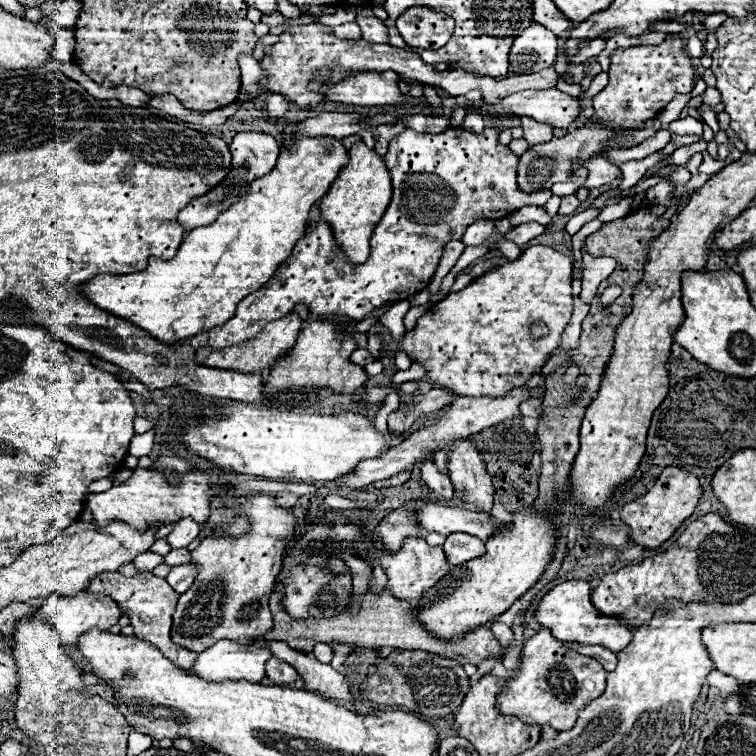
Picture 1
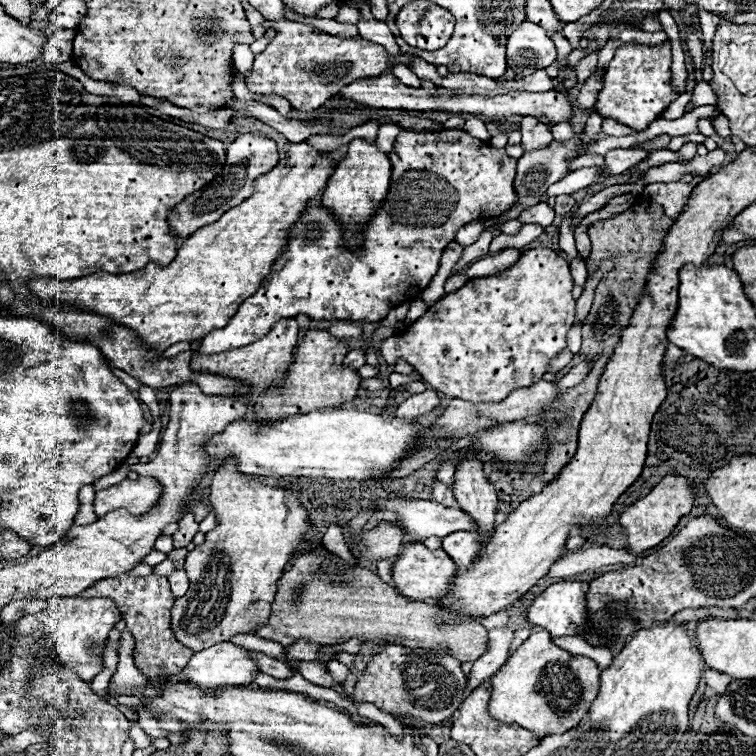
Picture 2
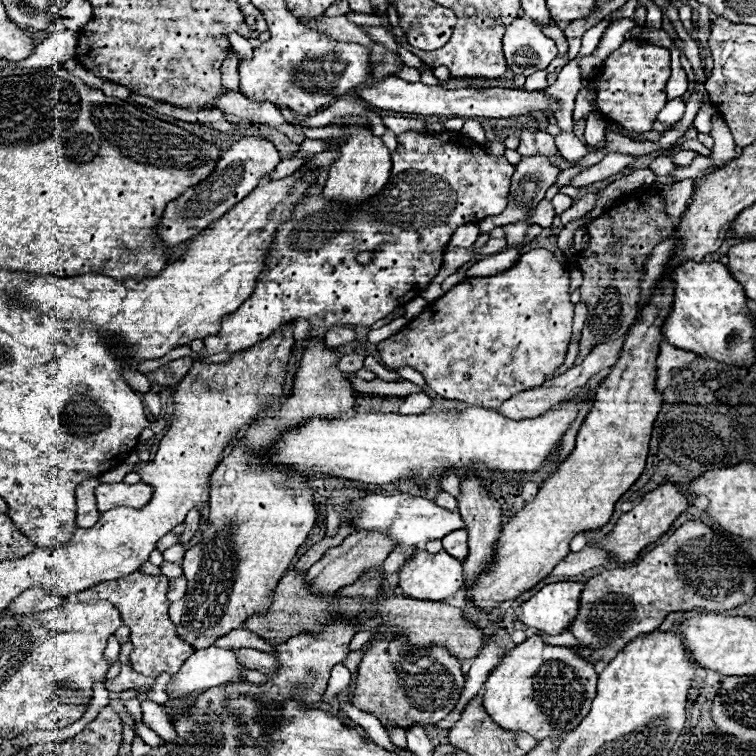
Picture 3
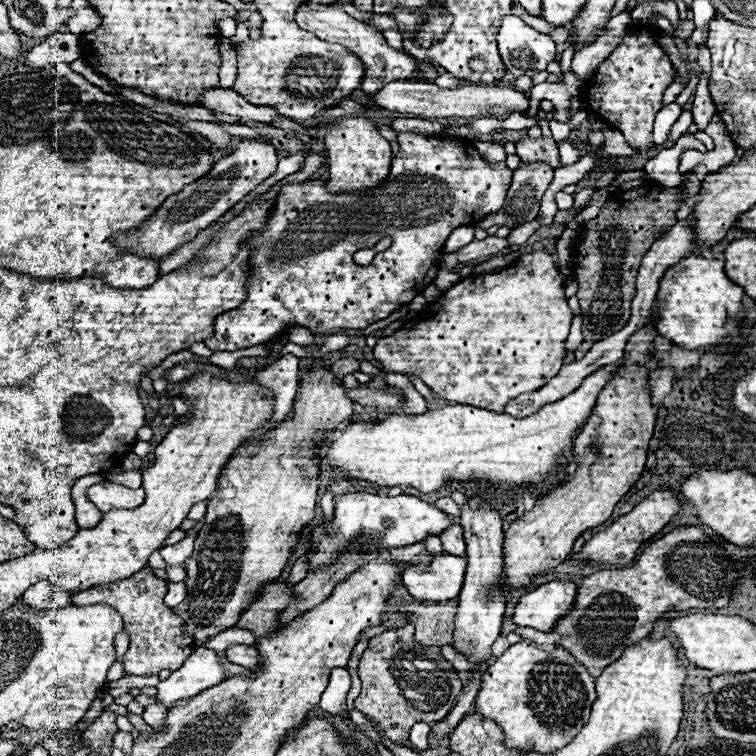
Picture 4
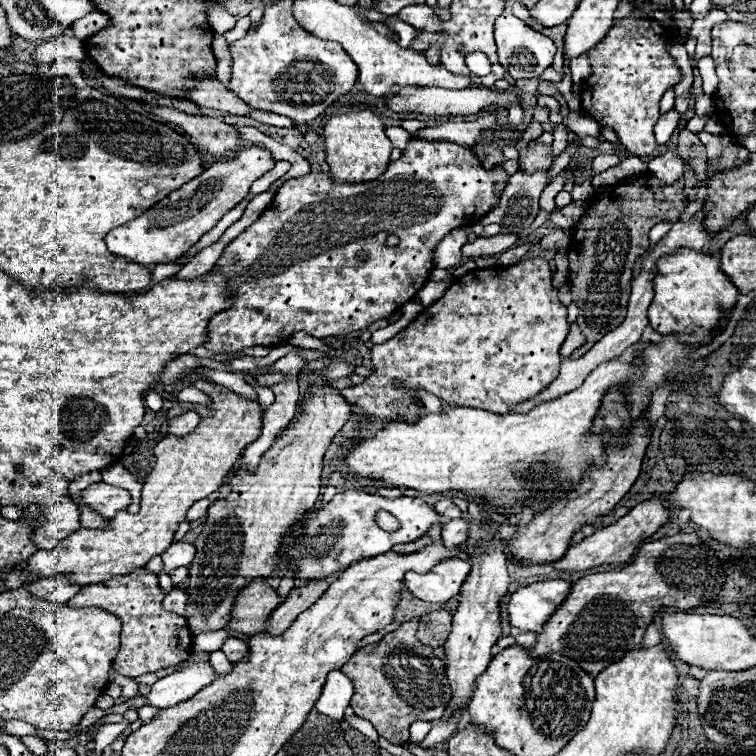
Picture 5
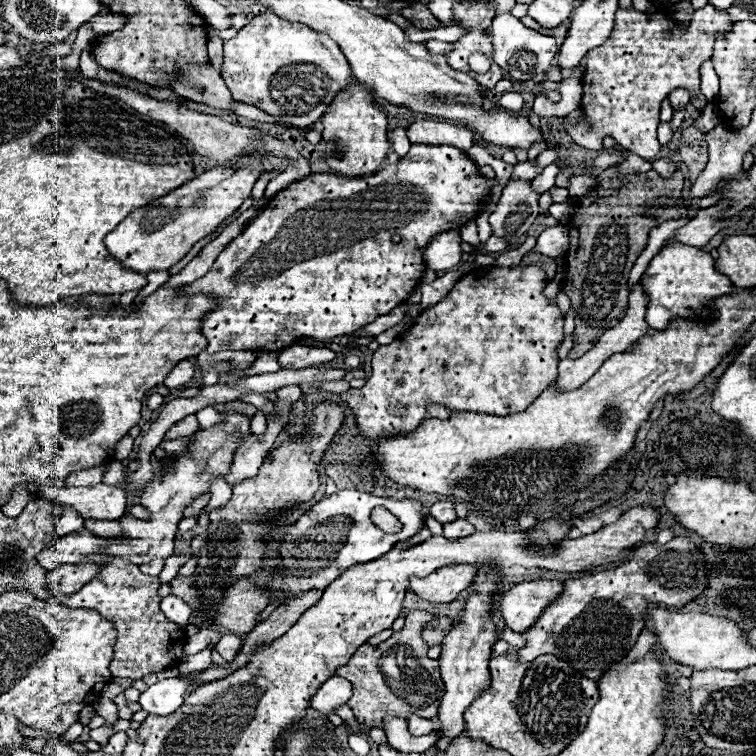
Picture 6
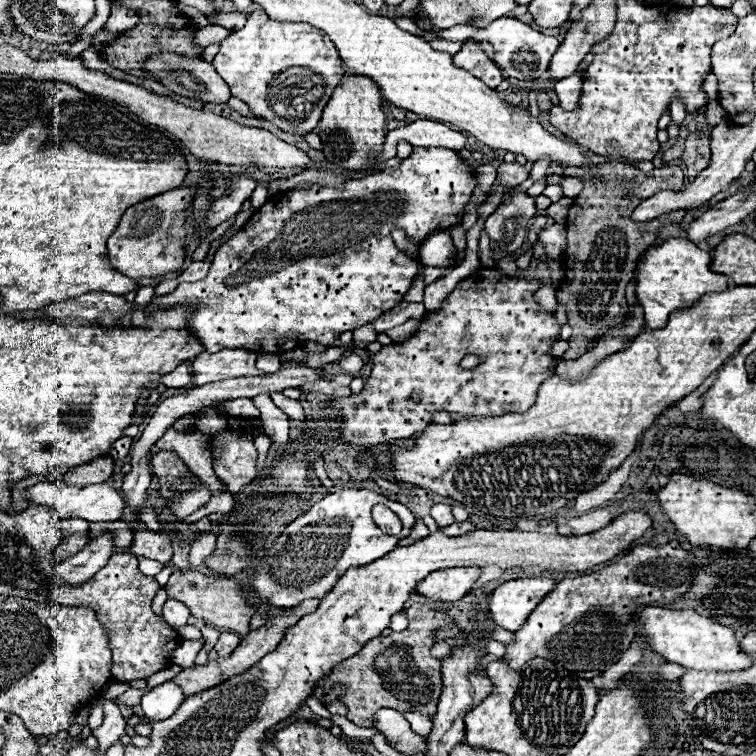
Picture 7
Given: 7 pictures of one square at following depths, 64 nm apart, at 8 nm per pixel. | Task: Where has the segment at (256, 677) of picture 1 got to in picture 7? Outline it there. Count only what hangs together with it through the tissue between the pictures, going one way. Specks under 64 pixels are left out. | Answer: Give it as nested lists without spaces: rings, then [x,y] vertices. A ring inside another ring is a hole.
[[[164,682],[152,688],[152,692],[144,694],[140,706],[148,720],[166,720],[176,712],[176,708],[182,702],[184,702],[184,696],[180,688],[176,688],[176,684],[172,682]]]

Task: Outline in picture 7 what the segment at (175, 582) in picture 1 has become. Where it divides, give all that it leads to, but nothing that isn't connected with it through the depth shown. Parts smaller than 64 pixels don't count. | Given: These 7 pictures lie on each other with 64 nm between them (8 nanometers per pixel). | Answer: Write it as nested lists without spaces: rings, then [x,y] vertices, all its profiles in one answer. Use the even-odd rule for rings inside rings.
[[[166,600],[162,612],[164,612],[164,620],[170,626],[184,626],[190,616],[190,610],[184,604],[180,604],[178,600]]]

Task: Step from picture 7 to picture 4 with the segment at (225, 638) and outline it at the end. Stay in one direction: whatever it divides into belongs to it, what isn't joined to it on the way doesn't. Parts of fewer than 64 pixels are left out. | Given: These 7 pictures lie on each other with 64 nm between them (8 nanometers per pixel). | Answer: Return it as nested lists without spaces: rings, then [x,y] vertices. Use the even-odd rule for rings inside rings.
[[[232,644],[226,648],[226,656],[230,662],[240,664],[244,668],[256,668],[256,664],[260,664],[260,654],[256,652],[254,646],[246,646],[246,644]]]

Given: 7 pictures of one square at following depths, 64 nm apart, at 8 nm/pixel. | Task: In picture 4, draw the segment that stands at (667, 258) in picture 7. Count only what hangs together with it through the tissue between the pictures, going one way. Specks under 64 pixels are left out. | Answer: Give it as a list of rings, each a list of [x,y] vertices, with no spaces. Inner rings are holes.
[[[690,254],[678,264],[666,268],[664,276],[660,278],[658,296],[652,306],[656,330],[660,336],[686,350],[698,350],[706,346],[720,348],[724,344],[742,346],[740,324],[734,320],[742,310],[742,296],[742,288],[726,276],[722,260],[708,260],[704,256]]]

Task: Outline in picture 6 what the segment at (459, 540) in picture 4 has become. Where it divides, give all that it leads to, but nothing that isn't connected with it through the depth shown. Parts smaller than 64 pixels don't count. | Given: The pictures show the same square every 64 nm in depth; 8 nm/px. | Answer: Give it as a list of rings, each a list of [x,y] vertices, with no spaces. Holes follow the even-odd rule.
[[[454,520],[454,522],[450,522],[450,524],[444,524],[444,536],[448,536],[450,540],[470,536],[474,530],[476,530],[476,528],[474,528],[468,520]]]

